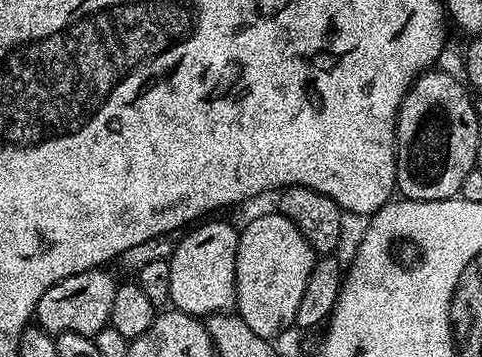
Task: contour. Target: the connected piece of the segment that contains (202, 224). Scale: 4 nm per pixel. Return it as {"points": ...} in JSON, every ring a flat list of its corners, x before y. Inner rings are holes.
{"points":[[203,220,188,229,182,235,184,238,180,237,176,241,175,250,169,259,170,305,196,316,225,314,235,310,239,230,227,222,211,221,215,220]]}

